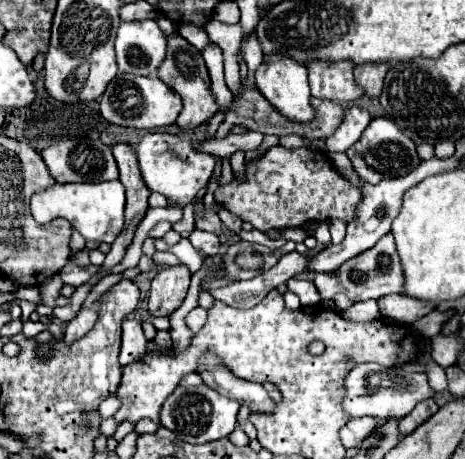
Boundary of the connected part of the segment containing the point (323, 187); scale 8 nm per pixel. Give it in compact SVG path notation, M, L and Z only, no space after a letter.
M272 146L260 162L248 162L246 182L240 184L232 180L228 186L218 188L214 196L226 210L236 214L242 222L250 222L260 232L272 228L284 230L330 218L348 222L362 198L360 190L336 172L326 154L312 152L310 148L286 150L282 146Z

